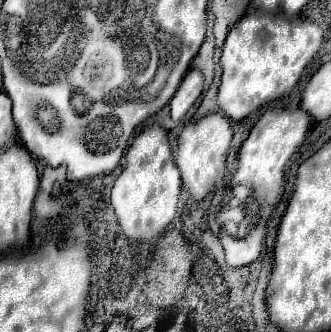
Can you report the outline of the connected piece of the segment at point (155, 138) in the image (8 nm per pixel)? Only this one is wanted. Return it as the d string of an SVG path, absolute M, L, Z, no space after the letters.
M158 123L148 125L132 141L126 153L126 161L128 165L124 167L124 171L120 173L112 187L112 207L122 231L130 239L150 243L156 237L160 237L174 219L178 195L182 191L182 179L172 157L168 131Z

